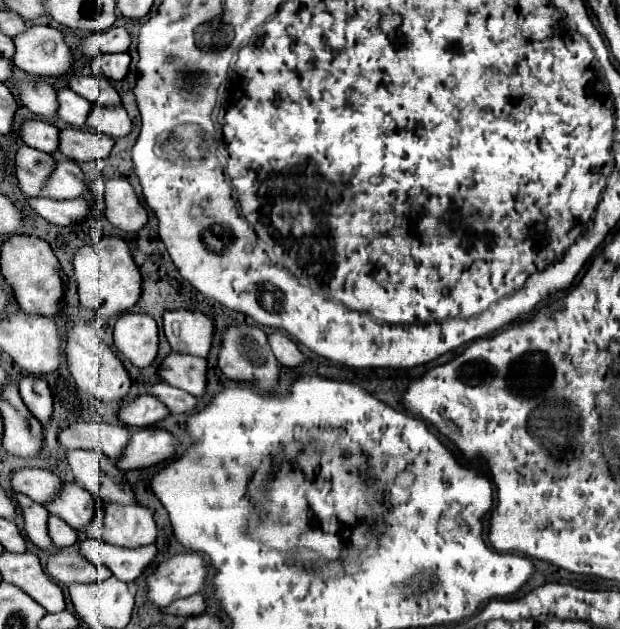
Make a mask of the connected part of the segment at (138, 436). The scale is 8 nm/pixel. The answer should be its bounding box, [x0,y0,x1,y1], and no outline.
[116,428,176,472]

